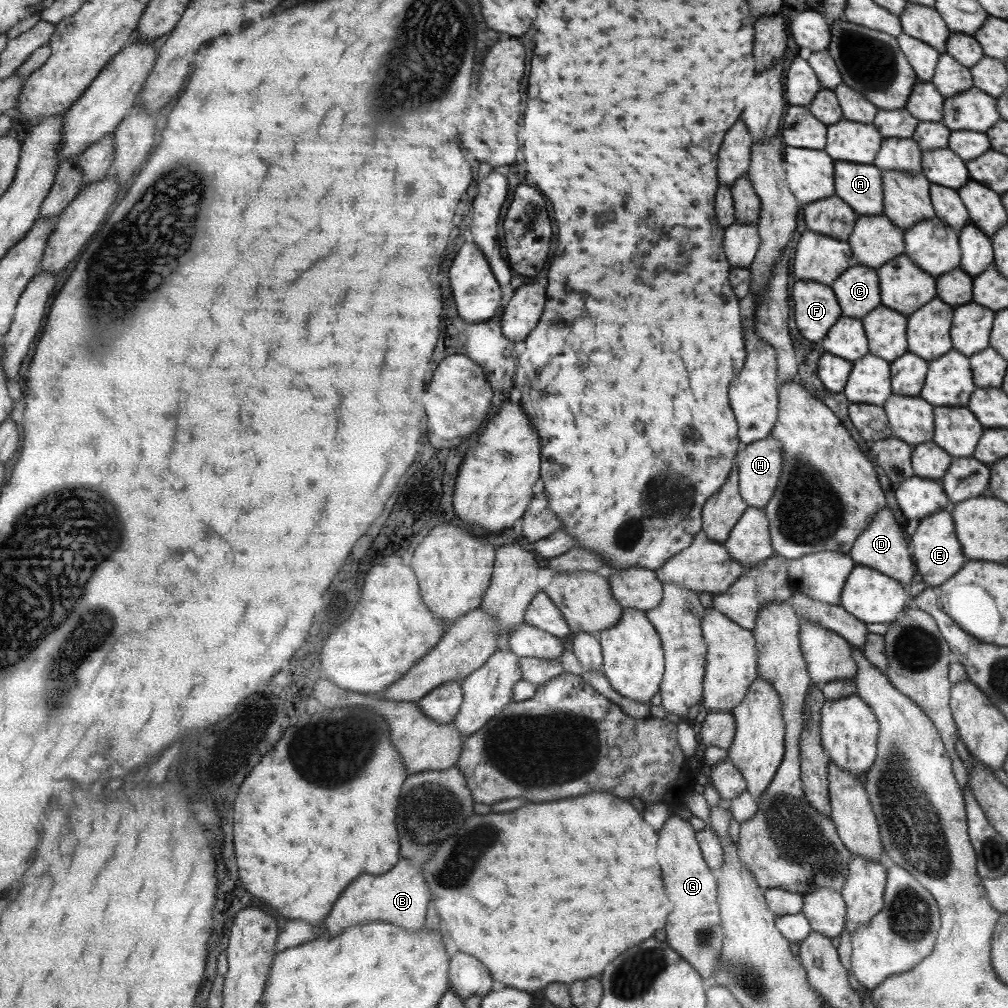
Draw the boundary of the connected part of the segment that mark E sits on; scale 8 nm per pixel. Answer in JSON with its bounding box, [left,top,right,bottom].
[911,511,968,589]

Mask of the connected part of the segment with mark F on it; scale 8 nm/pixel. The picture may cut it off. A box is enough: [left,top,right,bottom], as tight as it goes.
[793,280,842,342]

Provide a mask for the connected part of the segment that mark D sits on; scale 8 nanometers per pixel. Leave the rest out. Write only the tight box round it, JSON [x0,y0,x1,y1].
[850,508,916,588]

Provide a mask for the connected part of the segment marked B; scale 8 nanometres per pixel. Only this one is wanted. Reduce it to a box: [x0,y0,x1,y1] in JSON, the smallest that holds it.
[325,860,430,937]

